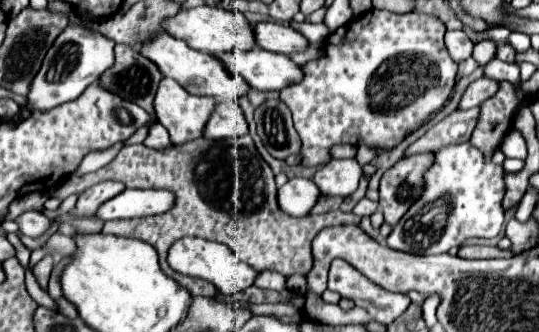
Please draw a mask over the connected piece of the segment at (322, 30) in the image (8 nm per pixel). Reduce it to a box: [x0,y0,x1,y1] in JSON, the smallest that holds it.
[292,21,328,43]

